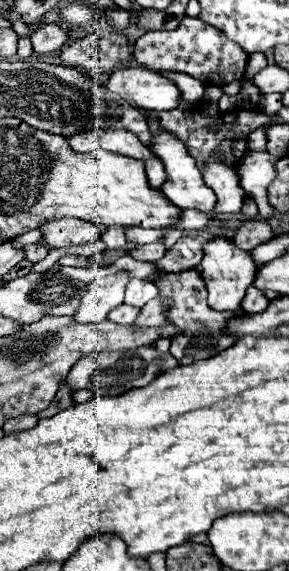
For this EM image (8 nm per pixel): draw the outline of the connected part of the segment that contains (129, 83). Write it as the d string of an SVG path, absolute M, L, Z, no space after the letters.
M119 68L109 76L107 88L123 94L127 102L155 112L177 108L181 98L181 92L173 80L147 68Z

